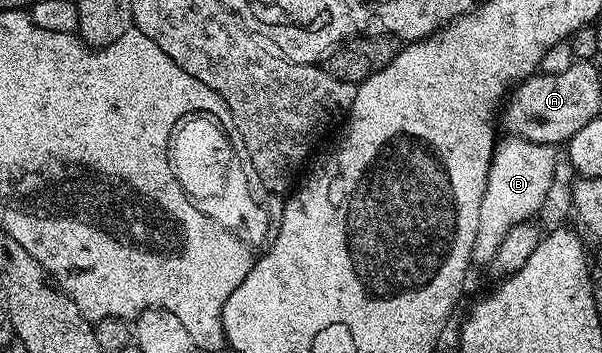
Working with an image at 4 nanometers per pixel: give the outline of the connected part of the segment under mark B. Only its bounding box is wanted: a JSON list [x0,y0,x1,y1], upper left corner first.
[472,137,556,265]

